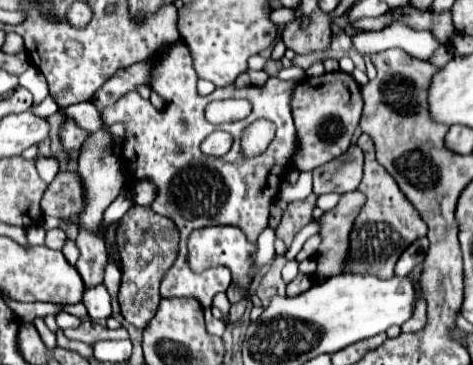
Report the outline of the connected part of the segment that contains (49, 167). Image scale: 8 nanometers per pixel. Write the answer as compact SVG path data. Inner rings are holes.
M39 156L35 160L35 164L37 164L37 170L39 170L39 176L43 176L43 180L49 184L57 174L57 160L51 158L51 156Z

